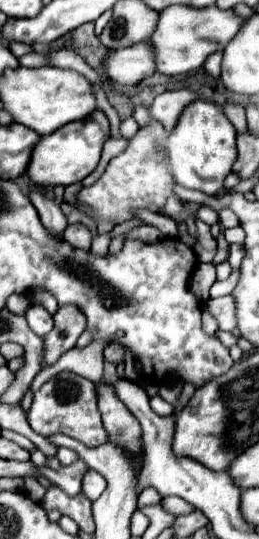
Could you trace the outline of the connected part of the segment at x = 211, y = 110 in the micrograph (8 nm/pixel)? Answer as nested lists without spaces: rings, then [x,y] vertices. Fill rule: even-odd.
[[[199,98],[199,100],[193,100],[181,112],[179,122],[175,124],[175,130],[165,140],[165,148],[169,154],[173,180],[177,184],[215,196],[215,192],[223,188],[223,180],[231,172],[231,166],[237,158],[235,128],[215,102]]]

